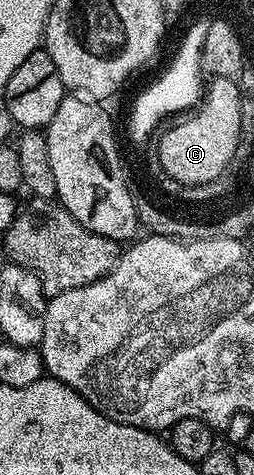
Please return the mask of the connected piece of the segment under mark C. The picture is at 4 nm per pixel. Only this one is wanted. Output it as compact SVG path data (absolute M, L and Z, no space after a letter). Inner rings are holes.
M216 82L212 89L204 90L198 105L182 120L161 136L157 154L165 166L183 182L203 182L220 174L236 146L237 110L236 88L231 82Z

